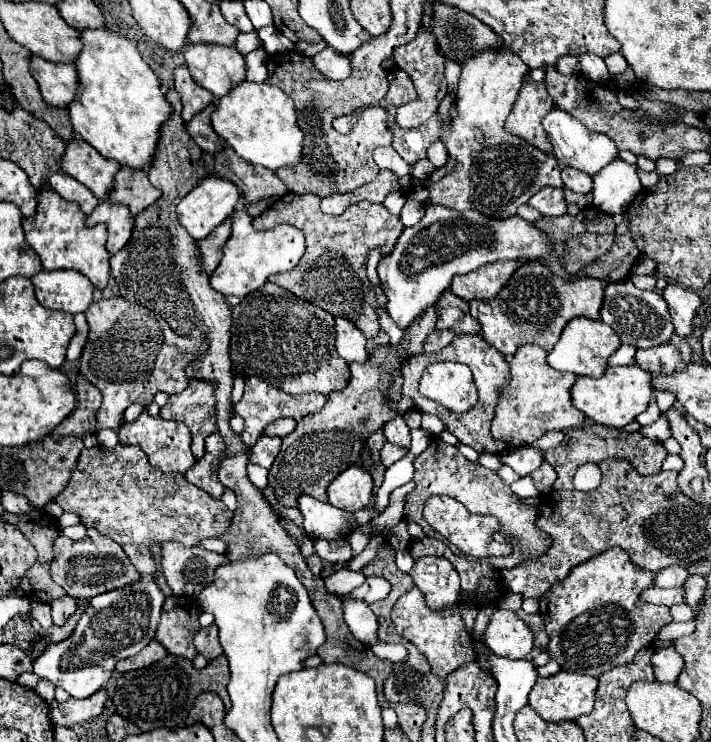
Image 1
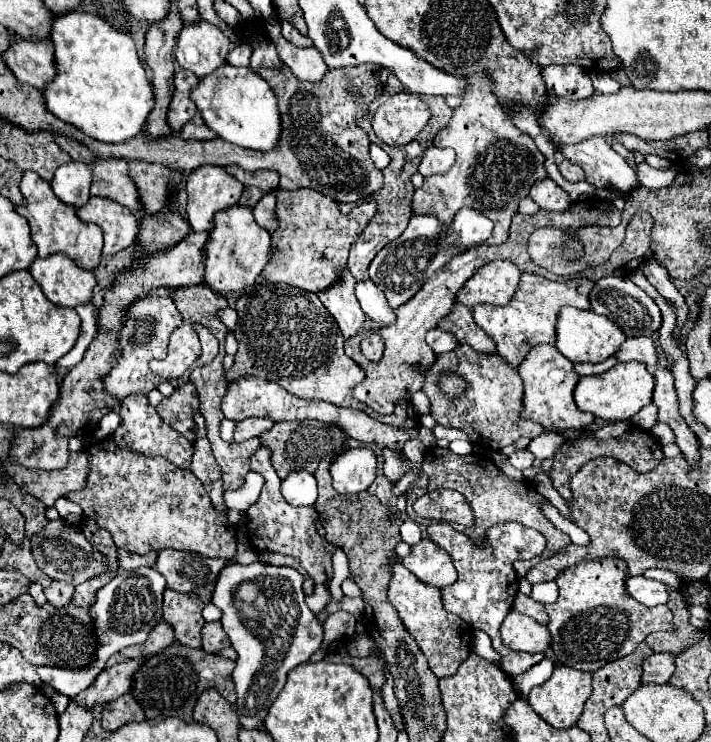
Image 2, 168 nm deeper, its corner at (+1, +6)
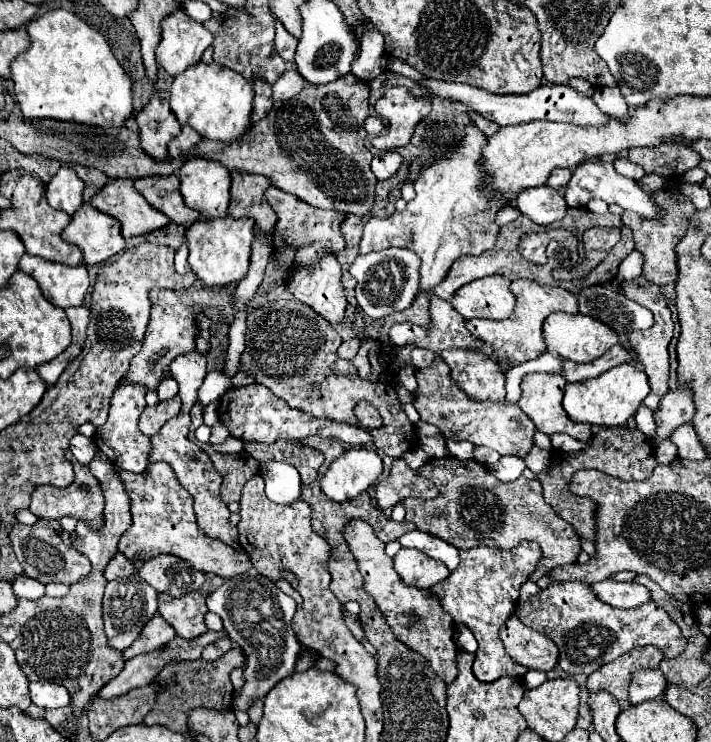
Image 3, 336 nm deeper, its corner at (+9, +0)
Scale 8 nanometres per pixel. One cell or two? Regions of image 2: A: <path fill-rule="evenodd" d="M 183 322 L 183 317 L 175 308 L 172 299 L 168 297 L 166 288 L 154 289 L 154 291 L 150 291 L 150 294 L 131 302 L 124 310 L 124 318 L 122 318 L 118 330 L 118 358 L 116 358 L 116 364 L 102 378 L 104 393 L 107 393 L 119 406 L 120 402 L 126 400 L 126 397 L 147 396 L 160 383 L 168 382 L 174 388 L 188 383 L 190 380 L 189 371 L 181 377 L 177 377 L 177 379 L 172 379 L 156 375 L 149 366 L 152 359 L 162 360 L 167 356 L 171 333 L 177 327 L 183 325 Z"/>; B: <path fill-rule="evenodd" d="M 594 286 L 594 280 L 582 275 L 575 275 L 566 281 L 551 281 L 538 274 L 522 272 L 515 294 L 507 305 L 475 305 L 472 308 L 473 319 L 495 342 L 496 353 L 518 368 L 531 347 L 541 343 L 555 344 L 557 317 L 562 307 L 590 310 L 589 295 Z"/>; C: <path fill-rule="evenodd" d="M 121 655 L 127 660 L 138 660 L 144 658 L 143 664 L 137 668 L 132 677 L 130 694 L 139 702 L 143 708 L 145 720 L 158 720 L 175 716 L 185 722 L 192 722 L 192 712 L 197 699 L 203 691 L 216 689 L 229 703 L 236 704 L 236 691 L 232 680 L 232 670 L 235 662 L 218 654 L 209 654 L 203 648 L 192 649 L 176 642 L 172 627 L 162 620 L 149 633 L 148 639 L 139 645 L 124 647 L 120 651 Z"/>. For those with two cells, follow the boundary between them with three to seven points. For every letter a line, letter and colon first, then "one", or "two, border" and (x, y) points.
A: one
B: one
C: two, border (175, 642), (173, 641), (165, 648), (149, 655), (145, 659)

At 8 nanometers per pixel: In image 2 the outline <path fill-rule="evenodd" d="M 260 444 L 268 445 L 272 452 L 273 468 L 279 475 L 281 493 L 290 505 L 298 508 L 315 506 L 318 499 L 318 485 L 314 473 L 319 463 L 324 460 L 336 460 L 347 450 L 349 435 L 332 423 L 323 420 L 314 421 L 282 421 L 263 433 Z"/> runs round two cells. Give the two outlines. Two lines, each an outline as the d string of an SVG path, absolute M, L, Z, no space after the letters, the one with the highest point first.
M323 420L314 421L282 421L276 422L274 426L263 433L260 444L268 445L272 452L273 468L281 480L292 473L300 470L314 474L319 463L324 460L336 460L347 450L349 435L332 423Z
M303 470L290 473L281 482L281 493L290 505L298 508L314 507L318 499L318 485L314 474Z

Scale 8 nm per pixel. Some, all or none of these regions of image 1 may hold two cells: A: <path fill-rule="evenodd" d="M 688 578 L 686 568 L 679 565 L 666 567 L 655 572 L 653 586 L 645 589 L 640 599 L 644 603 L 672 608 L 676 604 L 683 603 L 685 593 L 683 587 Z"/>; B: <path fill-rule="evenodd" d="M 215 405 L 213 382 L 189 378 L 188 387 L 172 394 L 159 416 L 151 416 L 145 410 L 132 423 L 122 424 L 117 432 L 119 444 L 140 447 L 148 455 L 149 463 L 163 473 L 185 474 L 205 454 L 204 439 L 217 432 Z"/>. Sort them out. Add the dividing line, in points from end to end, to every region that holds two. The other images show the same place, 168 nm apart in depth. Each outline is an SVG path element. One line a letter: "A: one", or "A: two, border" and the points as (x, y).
A: two, border (652, 586), (680, 586), (682, 588)
B: two, border (158, 416), (167, 420), (178, 420), (187, 427), (190, 433), (190, 450), (196, 460)

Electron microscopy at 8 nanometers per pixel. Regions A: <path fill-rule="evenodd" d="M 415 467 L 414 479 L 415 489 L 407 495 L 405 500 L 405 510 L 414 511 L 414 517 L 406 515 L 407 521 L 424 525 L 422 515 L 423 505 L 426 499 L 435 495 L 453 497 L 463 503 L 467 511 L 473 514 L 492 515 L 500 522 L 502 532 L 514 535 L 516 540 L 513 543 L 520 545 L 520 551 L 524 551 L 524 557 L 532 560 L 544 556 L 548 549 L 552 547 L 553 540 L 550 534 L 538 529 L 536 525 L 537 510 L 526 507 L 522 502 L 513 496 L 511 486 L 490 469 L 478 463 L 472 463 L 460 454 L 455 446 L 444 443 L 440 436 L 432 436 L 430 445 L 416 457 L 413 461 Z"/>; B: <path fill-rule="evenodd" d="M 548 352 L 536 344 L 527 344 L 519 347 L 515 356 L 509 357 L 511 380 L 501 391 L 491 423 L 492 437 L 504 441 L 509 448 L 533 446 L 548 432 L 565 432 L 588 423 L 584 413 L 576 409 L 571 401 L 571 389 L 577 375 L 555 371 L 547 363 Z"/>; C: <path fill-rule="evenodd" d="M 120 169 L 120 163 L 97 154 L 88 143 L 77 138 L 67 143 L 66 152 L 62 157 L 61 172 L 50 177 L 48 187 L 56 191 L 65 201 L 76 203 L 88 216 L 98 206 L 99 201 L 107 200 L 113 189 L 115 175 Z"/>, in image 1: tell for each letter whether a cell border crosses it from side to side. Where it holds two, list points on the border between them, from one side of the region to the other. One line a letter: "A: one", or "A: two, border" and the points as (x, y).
A: one
B: one
C: two, border (61, 172), (63, 171), (76, 178), (100, 200)

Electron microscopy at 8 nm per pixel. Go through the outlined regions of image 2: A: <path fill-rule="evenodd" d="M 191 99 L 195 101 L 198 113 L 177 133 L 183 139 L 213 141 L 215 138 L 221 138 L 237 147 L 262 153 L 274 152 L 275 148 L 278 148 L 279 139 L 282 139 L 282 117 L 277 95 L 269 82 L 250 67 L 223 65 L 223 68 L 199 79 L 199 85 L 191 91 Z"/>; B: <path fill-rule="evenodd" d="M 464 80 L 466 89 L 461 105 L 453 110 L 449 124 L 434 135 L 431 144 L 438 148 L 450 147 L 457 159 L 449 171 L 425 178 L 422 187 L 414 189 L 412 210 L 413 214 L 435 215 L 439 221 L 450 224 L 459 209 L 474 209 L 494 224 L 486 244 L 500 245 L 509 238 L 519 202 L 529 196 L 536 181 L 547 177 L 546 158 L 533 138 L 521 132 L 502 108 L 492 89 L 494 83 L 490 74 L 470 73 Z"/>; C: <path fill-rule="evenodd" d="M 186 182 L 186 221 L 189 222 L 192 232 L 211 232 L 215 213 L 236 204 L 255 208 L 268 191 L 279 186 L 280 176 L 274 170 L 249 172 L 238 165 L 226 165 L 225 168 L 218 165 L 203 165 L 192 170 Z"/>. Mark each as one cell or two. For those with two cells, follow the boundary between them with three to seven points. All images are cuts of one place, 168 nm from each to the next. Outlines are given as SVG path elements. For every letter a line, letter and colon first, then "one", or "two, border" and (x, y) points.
A: two, border (198, 112), (206, 126), (218, 137)
B: one
C: two, border (224, 168), (229, 175), (234, 176), (243, 185), (238, 203)

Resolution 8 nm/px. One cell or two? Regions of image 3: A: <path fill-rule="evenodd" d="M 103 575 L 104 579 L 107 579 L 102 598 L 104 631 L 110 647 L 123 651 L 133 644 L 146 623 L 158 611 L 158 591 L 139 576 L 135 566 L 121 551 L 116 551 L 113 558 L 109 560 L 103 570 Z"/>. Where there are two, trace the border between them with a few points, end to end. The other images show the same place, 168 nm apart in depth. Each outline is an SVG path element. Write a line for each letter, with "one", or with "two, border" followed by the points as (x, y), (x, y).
A: two, border (136, 573), (114, 578), (107, 582)

